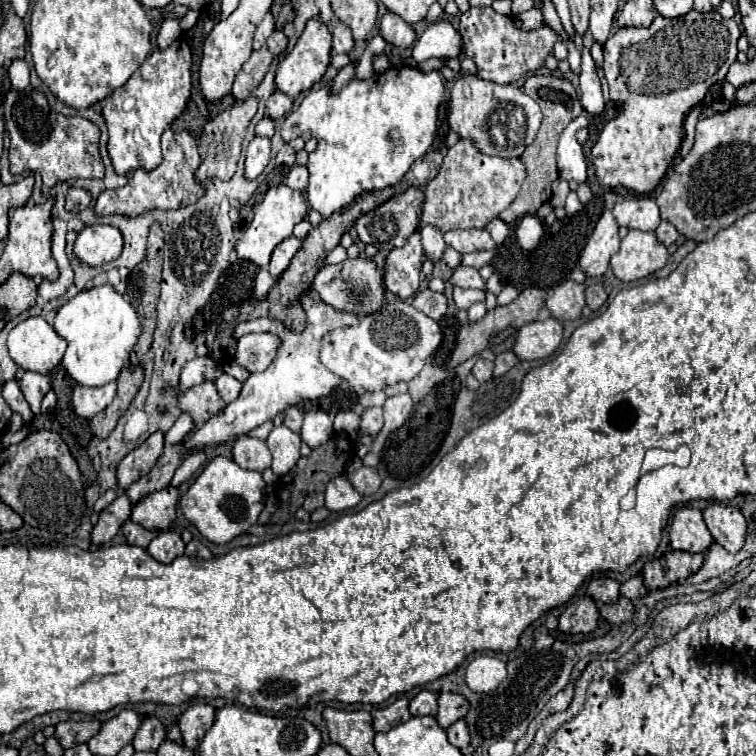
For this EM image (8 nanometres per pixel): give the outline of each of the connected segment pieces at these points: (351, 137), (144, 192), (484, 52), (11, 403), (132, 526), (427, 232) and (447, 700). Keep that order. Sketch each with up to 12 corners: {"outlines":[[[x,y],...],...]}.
{"outlines":[[[390,67],[312,89],[310,131],[322,217],[398,183],[434,141],[438,71]],[[190,133],[162,134],[163,161],[100,193],[96,215],[138,217],[202,195]],[[492,7],[460,15],[478,77],[514,83],[544,65],[560,37],[518,29]],[[16,379],[4,383],[2,397],[30,425],[32,411]],[[126,521],[122,533],[130,545],[148,547],[160,533]],[[422,225],[424,255],[442,259],[444,239],[434,225]],[[460,693],[438,695],[438,723],[448,729],[468,713]]]}

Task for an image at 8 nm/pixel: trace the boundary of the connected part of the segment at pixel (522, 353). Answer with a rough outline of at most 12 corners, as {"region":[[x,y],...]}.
{"region":[[554,317],[526,323],[512,351],[520,359],[550,357],[562,343]]}

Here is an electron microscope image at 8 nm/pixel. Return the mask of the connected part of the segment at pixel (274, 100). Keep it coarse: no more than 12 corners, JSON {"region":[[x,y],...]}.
{"region":[[274,91],[266,101],[266,115],[274,121],[292,109],[292,97]]}

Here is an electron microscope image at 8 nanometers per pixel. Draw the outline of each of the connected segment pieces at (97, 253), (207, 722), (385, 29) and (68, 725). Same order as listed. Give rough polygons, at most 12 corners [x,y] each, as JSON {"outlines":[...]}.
{"outlines":[[[112,225],[80,231],[78,261],[102,267],[122,253],[122,233]],[[206,703],[190,705],[178,719],[184,745],[196,751],[216,719]],[[396,13],[380,19],[380,35],[394,47],[406,49],[416,33]],[[64,721],[56,739],[64,749],[86,743],[100,721]]]}

